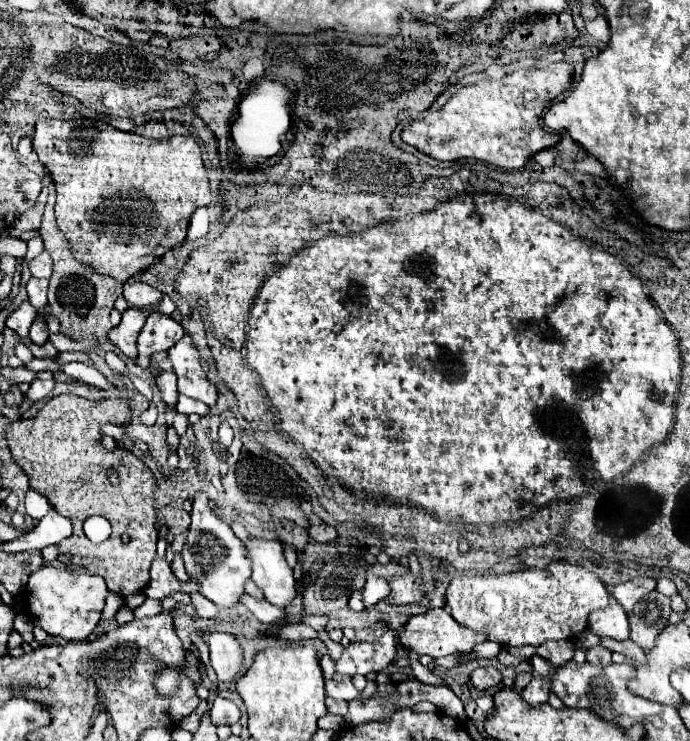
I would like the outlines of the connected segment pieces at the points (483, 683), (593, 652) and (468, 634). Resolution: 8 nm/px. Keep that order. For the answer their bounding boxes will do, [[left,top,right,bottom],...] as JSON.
[[470,665,502,691],[586,645,612,665],[400,607,480,659]]

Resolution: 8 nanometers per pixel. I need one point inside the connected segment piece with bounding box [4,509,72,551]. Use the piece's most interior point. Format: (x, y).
(49, 530)

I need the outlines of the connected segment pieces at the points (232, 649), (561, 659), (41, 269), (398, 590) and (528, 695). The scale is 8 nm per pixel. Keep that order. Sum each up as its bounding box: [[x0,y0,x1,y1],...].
[[208,633,244,683],[536,641,574,667],[28,251,52,279],[390,573,424,605],[522,677,550,707]]

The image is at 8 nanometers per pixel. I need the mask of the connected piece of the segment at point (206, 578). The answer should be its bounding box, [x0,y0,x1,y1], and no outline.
[182,493,250,607]

